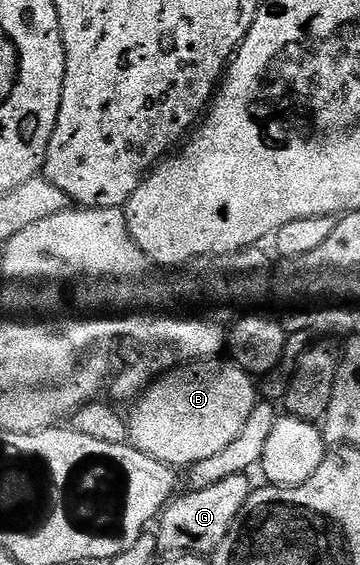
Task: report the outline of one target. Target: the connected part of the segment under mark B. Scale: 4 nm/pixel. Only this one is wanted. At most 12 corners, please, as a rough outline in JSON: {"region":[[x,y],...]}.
{"region":[[224,357],[157,378],[131,446],[177,469],[217,456],[254,412]]}

